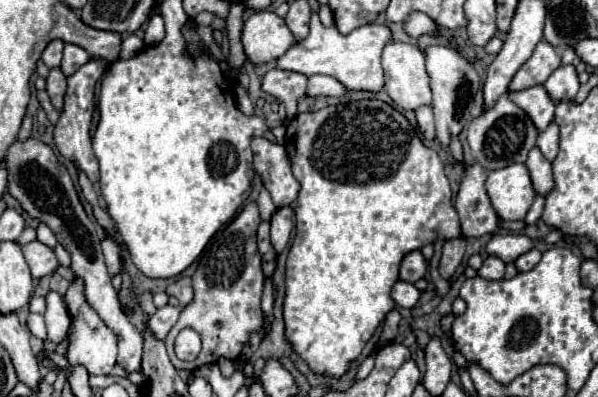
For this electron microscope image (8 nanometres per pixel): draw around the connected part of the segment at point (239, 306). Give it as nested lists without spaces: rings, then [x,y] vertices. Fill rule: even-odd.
[[[247,203],[243,211],[225,227],[221,229],[213,241],[207,245],[203,255],[199,257],[197,269],[193,273],[193,301],[183,307],[179,321],[169,331],[165,345],[175,369],[195,371],[201,365],[217,363],[219,357],[237,359],[249,335],[263,325],[263,311],[261,311],[261,293],[263,293],[263,271],[261,271],[261,255],[257,251],[257,225],[259,209],[257,203]],[[185,327],[195,329],[203,339],[203,349],[199,357],[191,363],[181,363],[181,359],[173,353],[173,341],[177,333]]]

